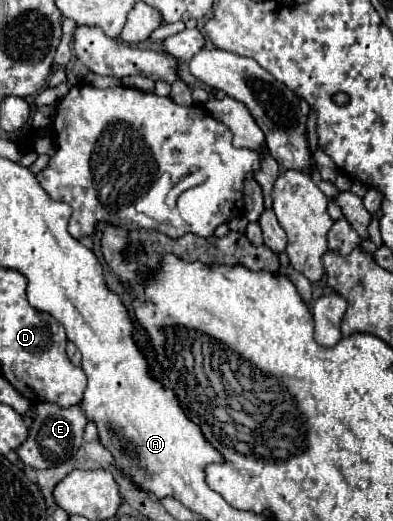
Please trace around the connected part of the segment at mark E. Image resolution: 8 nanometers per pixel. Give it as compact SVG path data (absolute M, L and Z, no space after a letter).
M36 403L36 407L38 407L38 419L34 419L34 423L30 425L30 435L26 443L16 449L16 453L24 465L30 465L34 469L50 469L68 461L74 455L74 447L76 451L82 447L84 443L82 431L86 425L86 415L78 405L62 409L54 403Z

